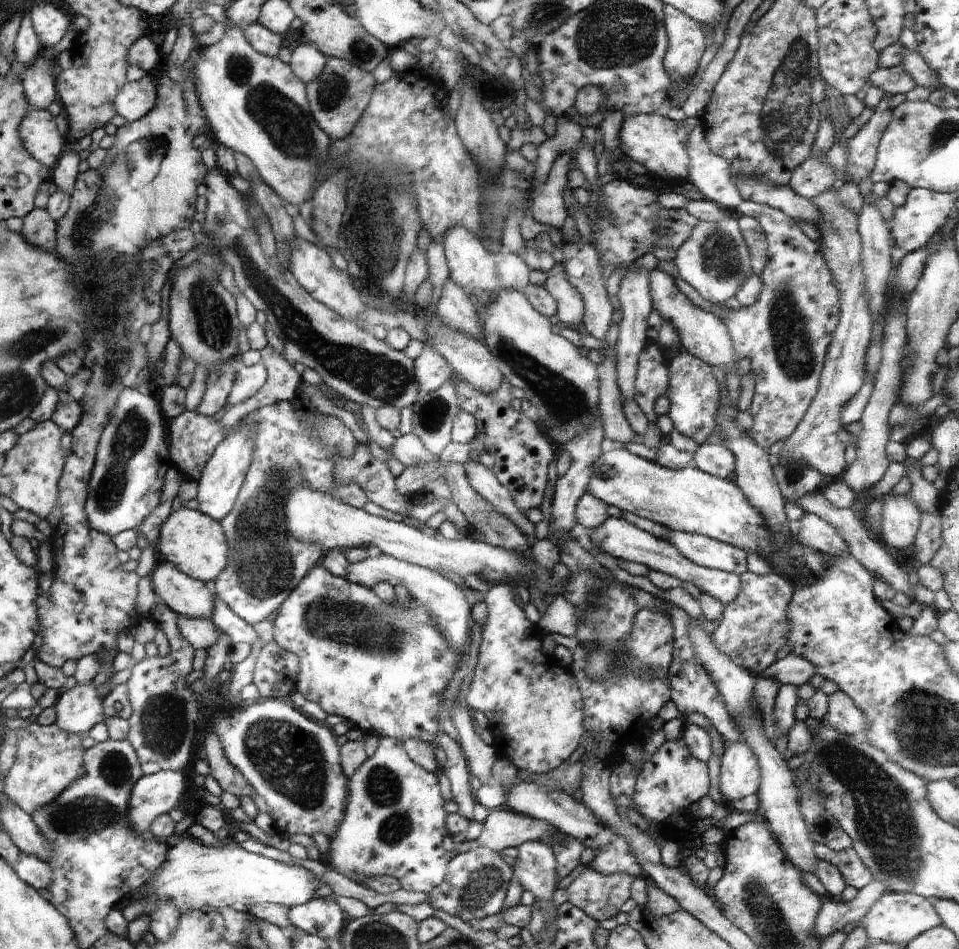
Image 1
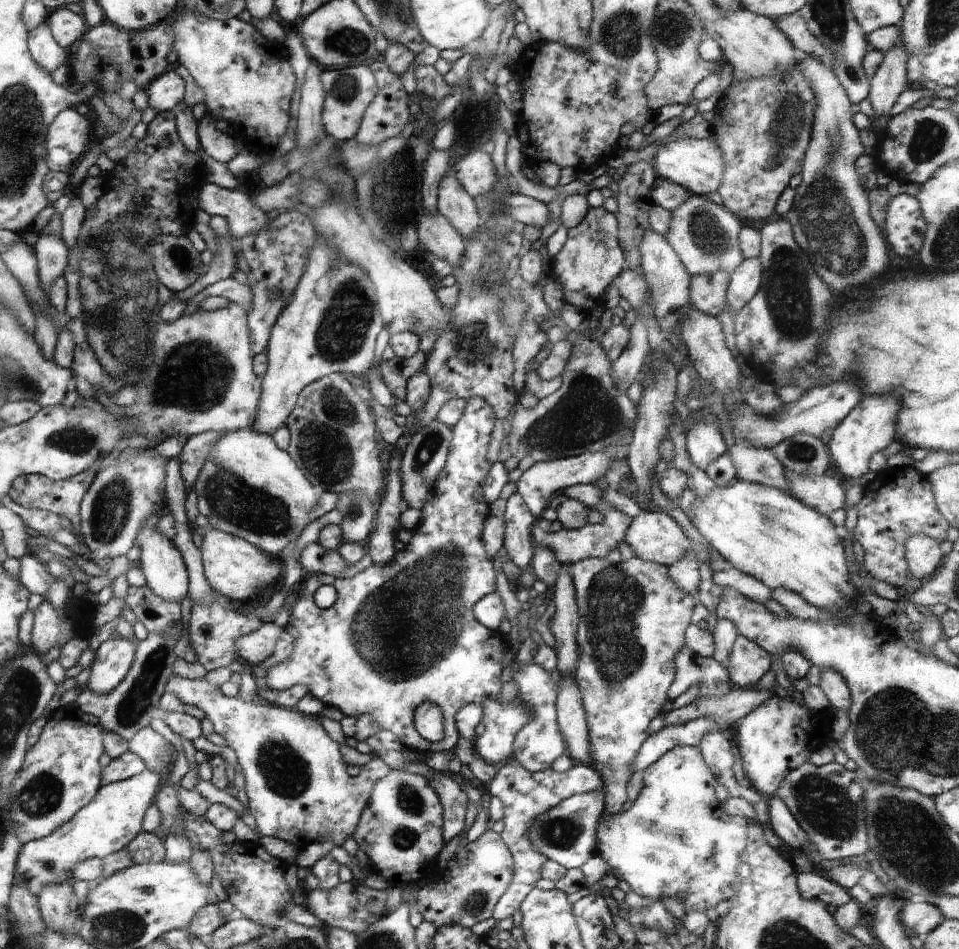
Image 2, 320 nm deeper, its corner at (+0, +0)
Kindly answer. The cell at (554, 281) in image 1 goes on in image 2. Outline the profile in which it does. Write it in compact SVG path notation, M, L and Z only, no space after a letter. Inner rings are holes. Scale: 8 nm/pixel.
M590 207L583 221L568 231L562 250L554 257L551 274L562 285L565 302L588 315L603 305L606 292L616 285L617 276L625 268L616 217L604 207Z

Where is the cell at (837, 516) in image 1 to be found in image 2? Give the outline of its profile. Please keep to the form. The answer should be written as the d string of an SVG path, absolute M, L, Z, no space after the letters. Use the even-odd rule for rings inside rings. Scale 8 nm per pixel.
M734 444L727 451L738 480L776 487L790 494L784 468L772 449Z

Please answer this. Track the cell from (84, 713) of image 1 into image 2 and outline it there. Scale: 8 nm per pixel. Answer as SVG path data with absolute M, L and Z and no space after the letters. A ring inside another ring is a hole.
M118 637L103 642L95 651L88 689L98 694L112 692L124 680L134 659L135 650L129 639Z

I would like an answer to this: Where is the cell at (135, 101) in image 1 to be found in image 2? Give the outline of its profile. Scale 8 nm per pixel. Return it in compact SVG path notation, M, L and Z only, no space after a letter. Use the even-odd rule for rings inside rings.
M169 67L146 88L149 105L158 112L170 111L182 102L185 95L185 82L182 77Z

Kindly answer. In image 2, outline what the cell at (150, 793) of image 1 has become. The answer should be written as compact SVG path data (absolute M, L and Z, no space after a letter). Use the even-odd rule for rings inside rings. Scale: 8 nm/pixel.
M144 769L140 774L123 781L112 781L102 785L97 796L72 818L49 836L36 839L21 846L16 861L15 882L23 883L35 896L54 885L73 882L73 866L80 861L98 857L103 859L110 853L124 849L138 837L142 830L142 818L148 806L156 801L160 782L164 777L156 771Z

